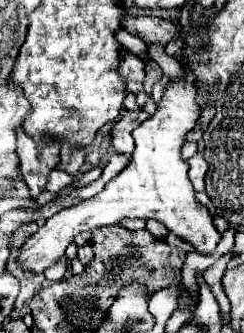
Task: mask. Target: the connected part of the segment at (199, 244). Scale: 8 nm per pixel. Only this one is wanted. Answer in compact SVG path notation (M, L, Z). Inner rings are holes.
M185 76L179 82L167 82L163 98L157 104L157 112L133 130L135 152L129 166L117 178L113 178L97 196L47 218L39 232L31 234L19 248L19 266L23 270L43 274L49 266L57 264L65 256L69 242L73 242L77 234L99 226L115 226L125 218L159 220L169 232L177 234L195 252L203 256L211 254L215 250L215 244L219 244L221 234L213 226L211 212L195 200L195 190L187 176L189 166L181 158L185 134L195 126L197 118L197 90L191 82L191 76Z

